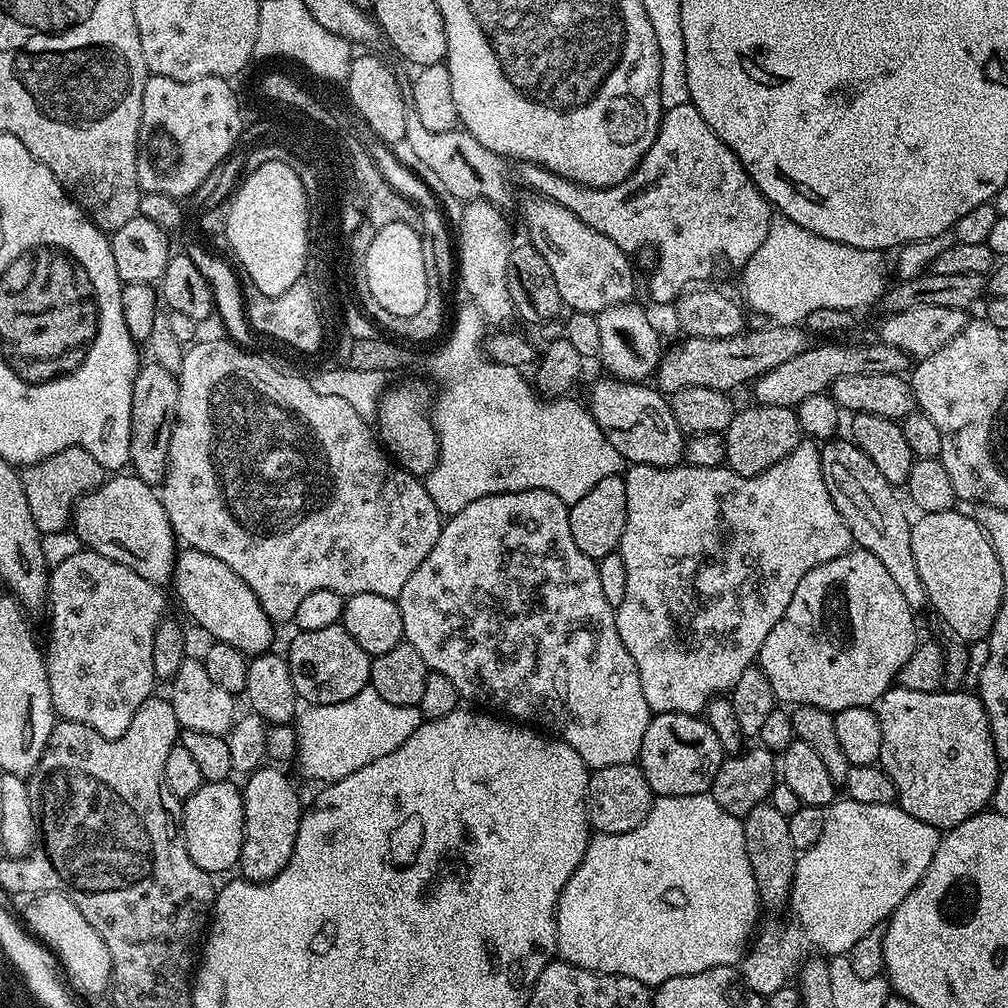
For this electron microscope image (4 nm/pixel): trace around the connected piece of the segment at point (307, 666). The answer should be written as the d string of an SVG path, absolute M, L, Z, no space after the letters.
M343 623L322 630L297 631L295 635L286 651L286 659L290 678L294 678L294 690L305 705L346 702L346 698L354 698L354 694L369 687L372 657L358 646L358 642L354 642L354 638L350 638Z

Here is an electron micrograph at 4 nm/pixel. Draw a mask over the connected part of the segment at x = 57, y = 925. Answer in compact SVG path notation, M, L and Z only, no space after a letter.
M57 890L33 895L29 900L32 901L24 912L24 918L22 916L23 923L36 940L54 953L67 983L73 989L76 987L92 996L100 996L103 992L105 995L112 983L112 959L110 950L106 950L106 942L102 942L102 934L94 930L92 922L82 915L78 906L74 906L70 897Z

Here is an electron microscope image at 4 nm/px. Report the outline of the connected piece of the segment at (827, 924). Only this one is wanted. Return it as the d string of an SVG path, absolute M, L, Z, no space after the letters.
M837 799L827 809L822 838L818 838L814 846L803 849L796 862L790 909L796 915L801 942L828 958L843 957L851 952L854 942L858 942L862 934L870 934L872 928L881 927L902 898L918 886L934 858L934 850L938 850L941 835L941 829L918 822L918 818L906 814L906 810L896 804L866 806L866 802Z

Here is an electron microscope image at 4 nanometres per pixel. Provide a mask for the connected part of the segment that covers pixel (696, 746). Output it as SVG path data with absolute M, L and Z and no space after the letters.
M657 712L642 734L638 763L656 796L693 796L711 789L714 774L726 758L718 734L710 730L703 715Z

